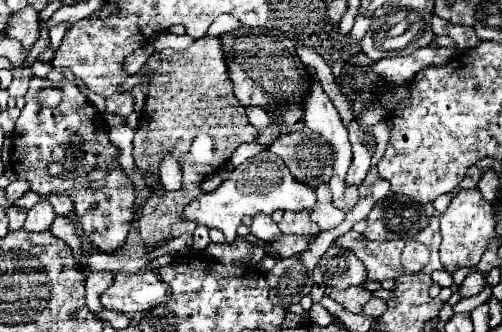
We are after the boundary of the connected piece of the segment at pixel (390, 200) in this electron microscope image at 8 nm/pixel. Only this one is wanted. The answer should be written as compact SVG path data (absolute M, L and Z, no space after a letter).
M388 193L384 199L378 201L378 205L368 215L366 231L362 233L368 241L392 241L392 239L412 239L416 233L420 233L428 225L426 211L420 203L414 203L408 195L400 193Z

